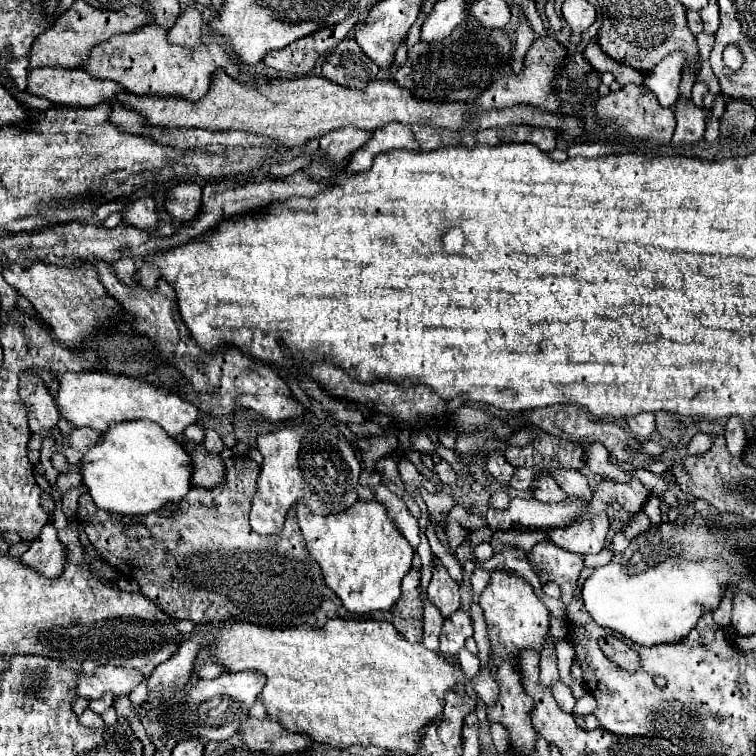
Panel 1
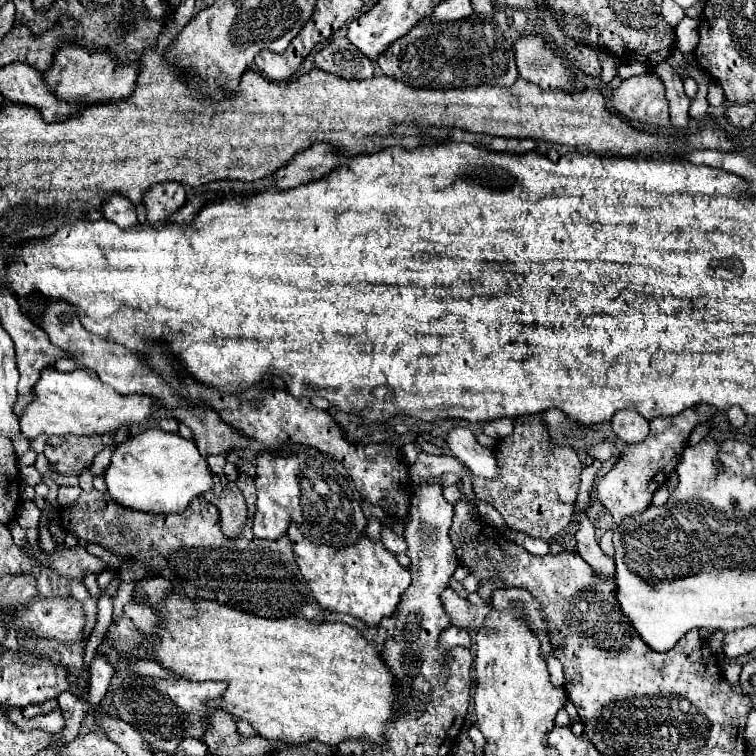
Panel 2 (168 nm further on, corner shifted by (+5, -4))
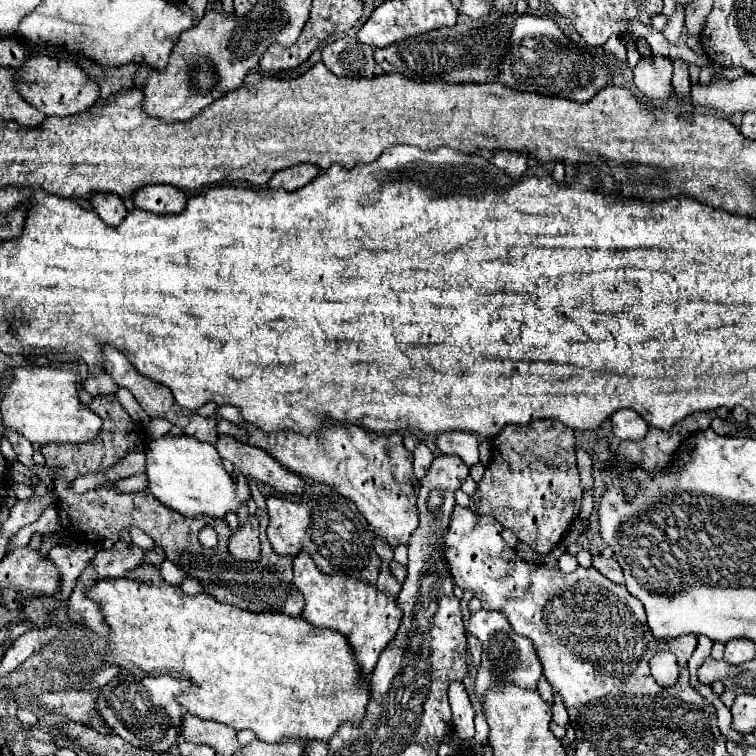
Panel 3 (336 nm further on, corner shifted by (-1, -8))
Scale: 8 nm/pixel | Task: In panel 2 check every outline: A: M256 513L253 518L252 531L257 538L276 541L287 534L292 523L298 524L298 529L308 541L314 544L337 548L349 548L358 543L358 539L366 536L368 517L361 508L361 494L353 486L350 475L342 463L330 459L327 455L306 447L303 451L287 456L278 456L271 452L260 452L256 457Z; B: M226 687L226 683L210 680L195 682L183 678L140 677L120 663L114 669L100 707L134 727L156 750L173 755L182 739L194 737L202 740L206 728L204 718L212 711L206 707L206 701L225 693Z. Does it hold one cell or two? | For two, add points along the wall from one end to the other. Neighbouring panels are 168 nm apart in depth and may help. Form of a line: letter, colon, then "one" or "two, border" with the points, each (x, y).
A: one
B: one

